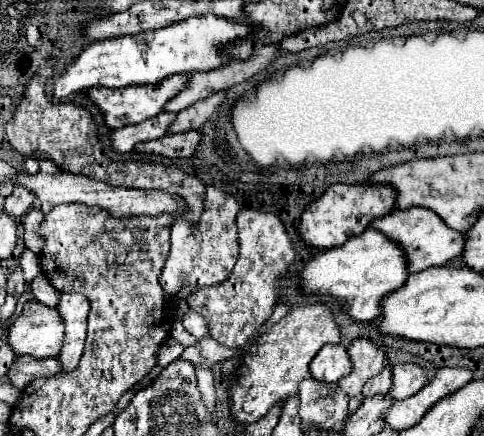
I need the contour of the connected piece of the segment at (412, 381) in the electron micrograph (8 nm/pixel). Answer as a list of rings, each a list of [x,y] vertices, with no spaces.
[[[397,364],[393,366],[393,384],[389,390],[389,396],[393,400],[405,400],[413,394],[417,394],[427,384],[425,370],[417,364]]]

